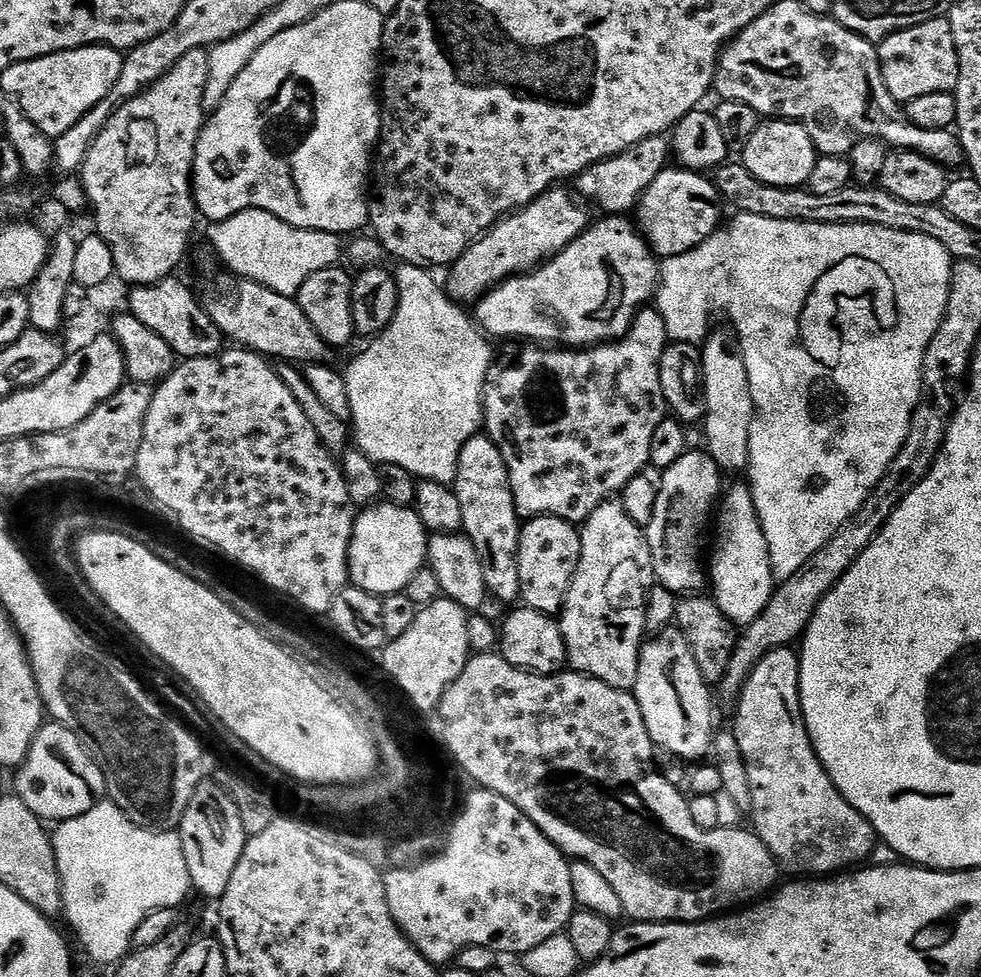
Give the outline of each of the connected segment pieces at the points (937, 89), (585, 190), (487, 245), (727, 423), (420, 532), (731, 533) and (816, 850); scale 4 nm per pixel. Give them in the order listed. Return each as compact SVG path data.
M948 18L927 20L918 26L910 26L879 41L880 65L886 90L894 99L907 102L926 94L955 93L960 77L960 59L952 33L952 21Z
M655 136L654 138L646 138L642 142L638 142L634 146L630 146L630 150L622 150L622 154L618 154L617 156L611 156L610 158L606 158L602 162L598 162L594 166L590 166L585 172L581 172L579 176L575 177L574 185L576 184L576 188L574 187L574 192L577 197L581 201L589 202L588 200L593 200L594 203L597 204L598 207L601 208L601 213L604 214L628 214L635 209L636 205L640 203L640 199L646 194L646 190L650 190L650 182L654 182L654 178L658 178L658 174L662 174L665 168L669 167L670 164L670 144L664 136Z
M567 187L549 188L537 200L505 216L479 240L475 240L466 254L462 254L462 258L451 265L448 284L446 280L448 295L461 305L475 305L493 288L512 276L522 276L540 267L545 260L551 260L557 252L566 250L570 242L578 239L590 226L588 212L584 209L587 207L569 189L568 193L564 188Z
M713 331L702 345L700 353L704 371L704 419L702 429L706 450L725 473L743 473L748 467L750 430L754 413L750 378L746 378L746 362L740 353L740 341L731 331Z
M377 502L357 515L348 551L348 574L351 583L378 597L405 591L408 583L425 567L430 533L415 507L399 508Z
M747 483L736 484L723 493L714 520L714 536L715 532L716 545L710 548L711 599L731 624L747 626L766 610L774 591L770 546Z
M795 647L776 648L754 666L741 688L736 704L738 750L746 762L750 778L751 827L763 842L777 865L792 878L828 878L863 865L878 847L878 837L870 822L836 789L816 756L800 705L800 658Z

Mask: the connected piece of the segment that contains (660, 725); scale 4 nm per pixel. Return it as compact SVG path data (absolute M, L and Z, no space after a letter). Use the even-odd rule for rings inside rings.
M670 627L645 641L632 693L655 747L665 747L688 762L699 761L711 751L714 727L710 691L679 628Z

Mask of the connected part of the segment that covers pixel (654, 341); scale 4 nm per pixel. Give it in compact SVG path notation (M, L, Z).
M645 306L621 340L583 350L528 346L513 372L508 368L489 372L484 383L483 427L506 462L520 517L553 516L583 525L598 506L613 499L630 478L649 467L654 432L666 417L660 363L669 343L662 314Z

